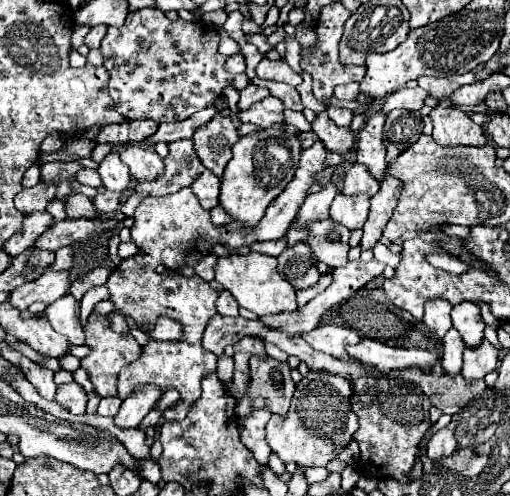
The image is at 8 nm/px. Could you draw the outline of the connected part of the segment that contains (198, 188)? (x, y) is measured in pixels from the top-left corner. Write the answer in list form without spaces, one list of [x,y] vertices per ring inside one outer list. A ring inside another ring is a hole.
[[[205,171],[201,175],[201,179],[197,179],[197,183],[193,183],[193,193],[197,195],[199,203],[205,207],[205,209],[213,209],[219,205],[219,191],[221,191],[221,181],[211,173],[211,171]]]

